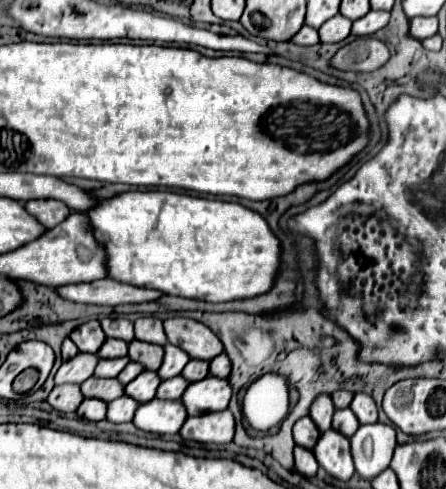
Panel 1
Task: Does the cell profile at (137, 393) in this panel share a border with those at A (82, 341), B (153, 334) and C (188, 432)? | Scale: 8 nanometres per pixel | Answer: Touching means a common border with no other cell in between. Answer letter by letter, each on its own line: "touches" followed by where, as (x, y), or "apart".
A: apart
B: apart
C: apart

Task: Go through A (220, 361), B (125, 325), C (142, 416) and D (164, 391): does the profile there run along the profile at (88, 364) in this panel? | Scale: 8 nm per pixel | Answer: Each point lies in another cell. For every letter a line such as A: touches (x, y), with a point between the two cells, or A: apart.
A: apart
B: apart
C: apart
D: apart

